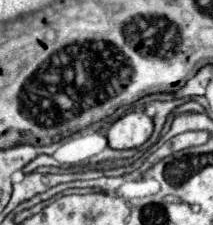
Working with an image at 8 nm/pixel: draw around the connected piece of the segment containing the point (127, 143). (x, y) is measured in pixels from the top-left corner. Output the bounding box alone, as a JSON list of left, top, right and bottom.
[108,111,152,149]

